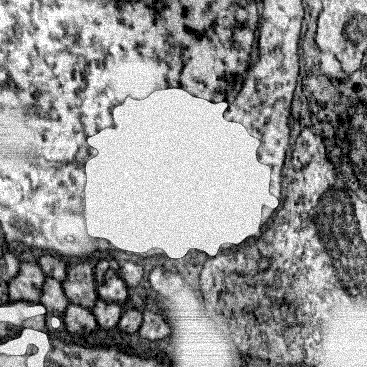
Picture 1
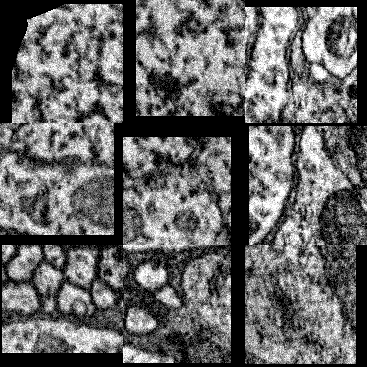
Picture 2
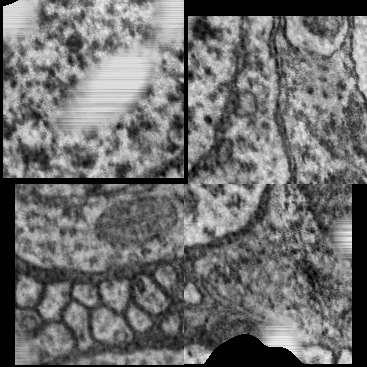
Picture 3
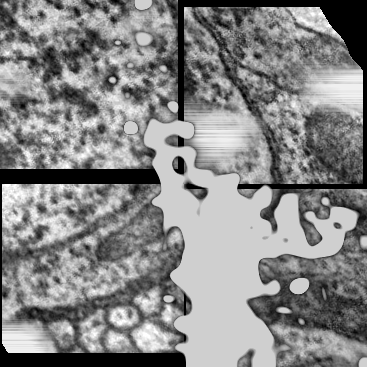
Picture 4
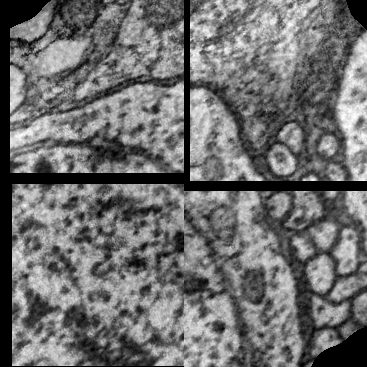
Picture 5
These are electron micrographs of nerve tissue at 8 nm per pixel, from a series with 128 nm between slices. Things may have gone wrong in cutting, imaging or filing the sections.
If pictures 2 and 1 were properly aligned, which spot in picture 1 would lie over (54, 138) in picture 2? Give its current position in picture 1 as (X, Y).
(63, 148)

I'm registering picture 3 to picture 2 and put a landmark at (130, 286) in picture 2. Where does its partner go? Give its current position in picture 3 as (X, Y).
(182, 294)

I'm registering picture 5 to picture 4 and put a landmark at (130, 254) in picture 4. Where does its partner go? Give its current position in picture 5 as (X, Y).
(258, 258)

